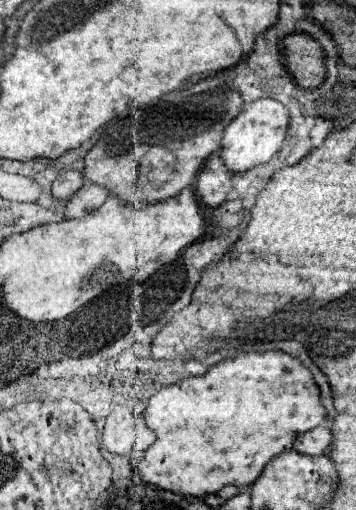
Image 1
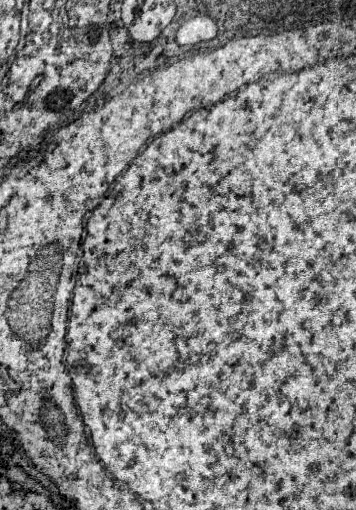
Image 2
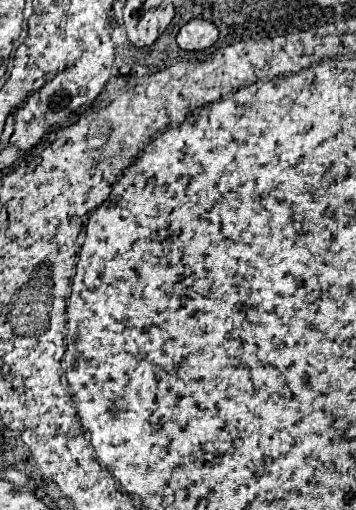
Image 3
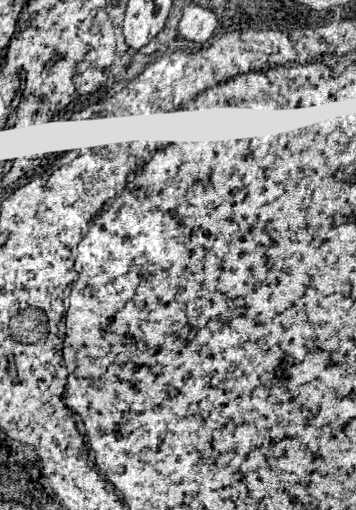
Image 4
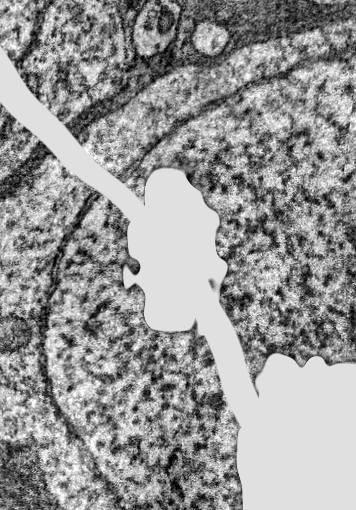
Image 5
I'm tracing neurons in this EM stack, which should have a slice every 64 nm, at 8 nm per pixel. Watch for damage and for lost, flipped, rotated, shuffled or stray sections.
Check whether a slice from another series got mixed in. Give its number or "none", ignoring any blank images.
1

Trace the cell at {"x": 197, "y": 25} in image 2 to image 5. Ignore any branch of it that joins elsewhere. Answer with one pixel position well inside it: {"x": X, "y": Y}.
{"x": 210, "y": 38}

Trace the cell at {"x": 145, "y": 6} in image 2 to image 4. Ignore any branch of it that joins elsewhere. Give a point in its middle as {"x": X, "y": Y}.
{"x": 149, "y": 9}

